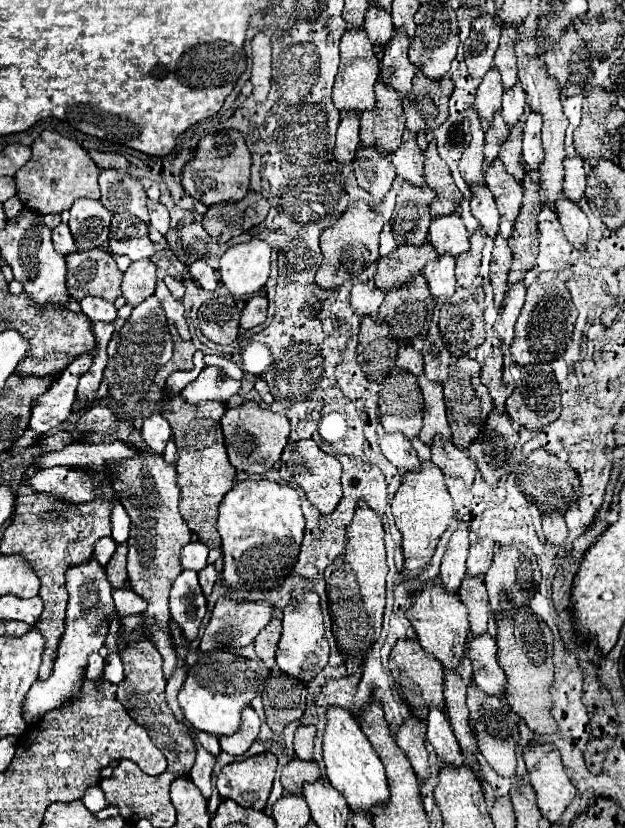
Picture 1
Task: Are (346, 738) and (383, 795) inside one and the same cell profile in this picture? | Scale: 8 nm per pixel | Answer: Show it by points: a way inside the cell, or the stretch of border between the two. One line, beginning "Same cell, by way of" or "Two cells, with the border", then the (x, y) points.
Same cell, by way of (351, 769), (378, 793)

